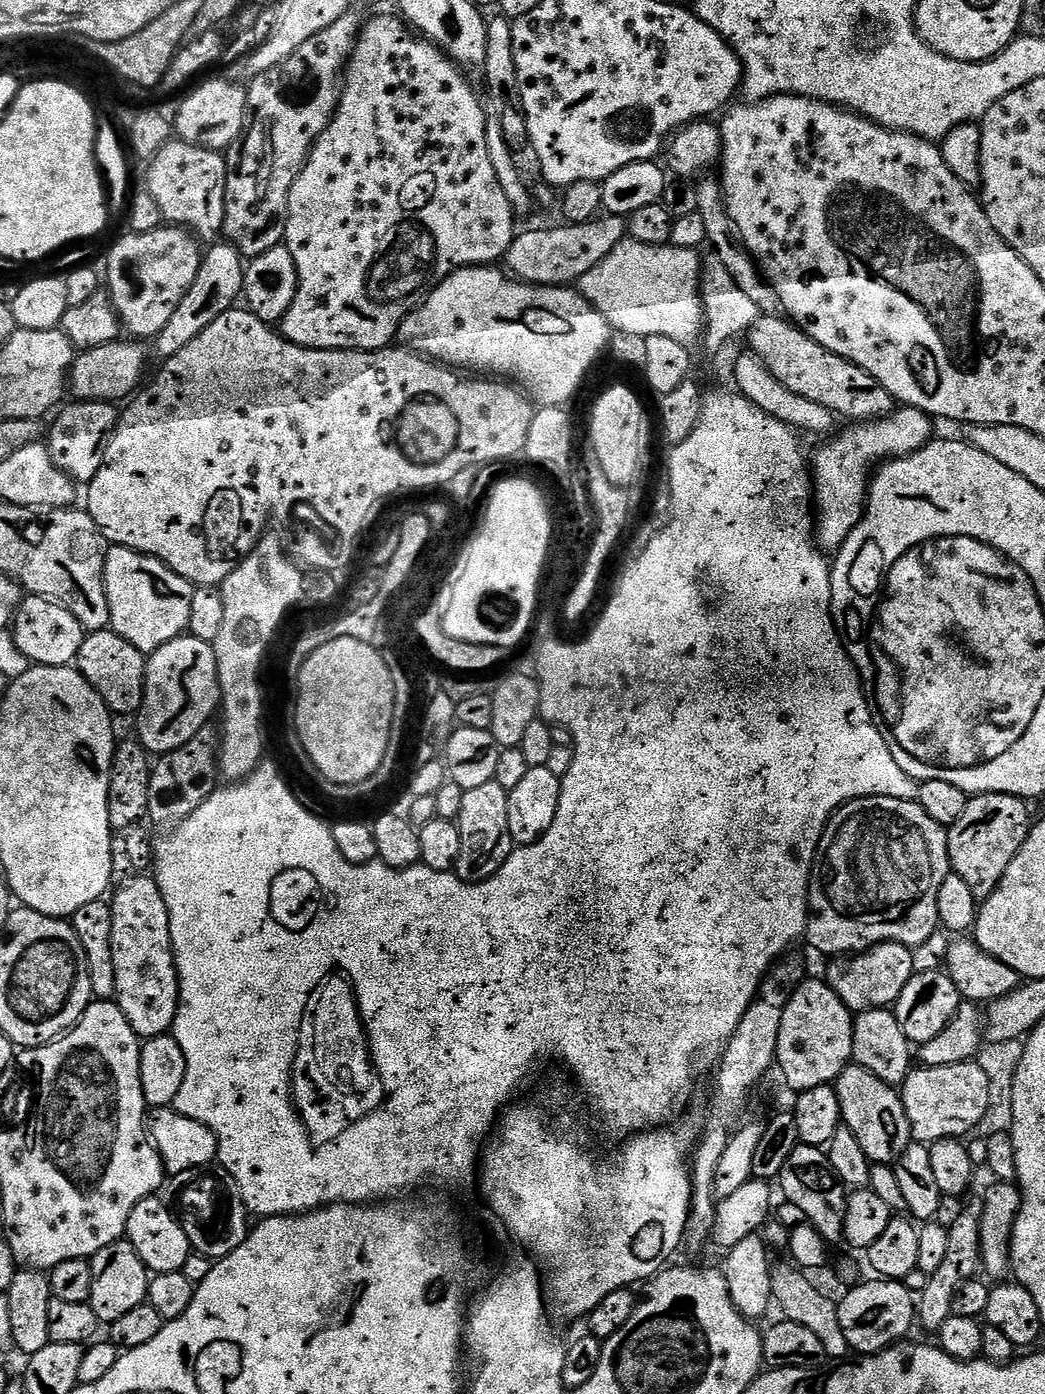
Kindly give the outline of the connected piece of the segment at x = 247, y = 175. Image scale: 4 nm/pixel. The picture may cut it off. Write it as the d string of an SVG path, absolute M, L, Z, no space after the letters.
M359 11L342 14L310 42L298 46L286 62L251 77L247 85L248 119L239 140L226 150L225 220L222 236L245 258L266 254L284 239L291 186L308 161L312 147L340 105L342 77L360 39Z

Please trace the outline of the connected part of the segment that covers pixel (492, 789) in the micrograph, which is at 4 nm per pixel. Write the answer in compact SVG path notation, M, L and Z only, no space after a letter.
M494 779L486 786L474 786L474 790L465 792L462 798L462 810L455 822L462 834L462 847L458 853L458 862L454 874L468 884L477 884L490 878L506 862L513 850L508 817L509 789L498 786Z

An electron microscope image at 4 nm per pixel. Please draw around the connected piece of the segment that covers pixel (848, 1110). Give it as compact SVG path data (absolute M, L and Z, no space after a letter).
M855 1062L842 1070L842 1074L834 1082L834 1087L838 1094L843 1127L850 1129L854 1138L858 1138L858 1146L862 1146L873 1165L895 1165L908 1145L913 1143L910 1122L906 1118L899 1091Z

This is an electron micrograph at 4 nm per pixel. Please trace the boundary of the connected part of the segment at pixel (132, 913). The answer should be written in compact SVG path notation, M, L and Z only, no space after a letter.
M141 874L115 889L112 906L112 953L116 979L115 1003L120 1005L126 1022L137 1036L163 1036L171 1029L178 1002L180 979L176 973L176 959L172 957L170 914L151 875Z

